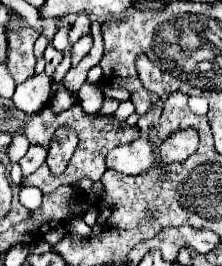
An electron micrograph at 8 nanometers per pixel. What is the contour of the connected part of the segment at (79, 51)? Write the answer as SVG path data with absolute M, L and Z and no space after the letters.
M84 35L82 39L78 39L78 41L72 45L72 53L70 53L72 65L76 65L76 63L90 51L90 47L92 47L92 37L90 37L90 35Z

